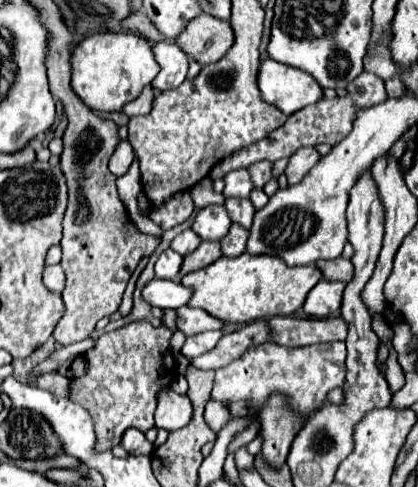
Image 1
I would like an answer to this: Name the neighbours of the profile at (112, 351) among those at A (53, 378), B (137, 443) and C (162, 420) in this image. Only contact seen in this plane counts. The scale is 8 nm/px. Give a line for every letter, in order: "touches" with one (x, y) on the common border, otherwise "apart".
A: touches (70, 389)
B: touches (130, 428)
C: touches (157, 403)

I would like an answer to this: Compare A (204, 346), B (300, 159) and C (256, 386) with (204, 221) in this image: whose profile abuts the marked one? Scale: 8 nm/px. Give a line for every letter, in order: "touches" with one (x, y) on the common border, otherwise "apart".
A: apart
B: apart
C: apart

